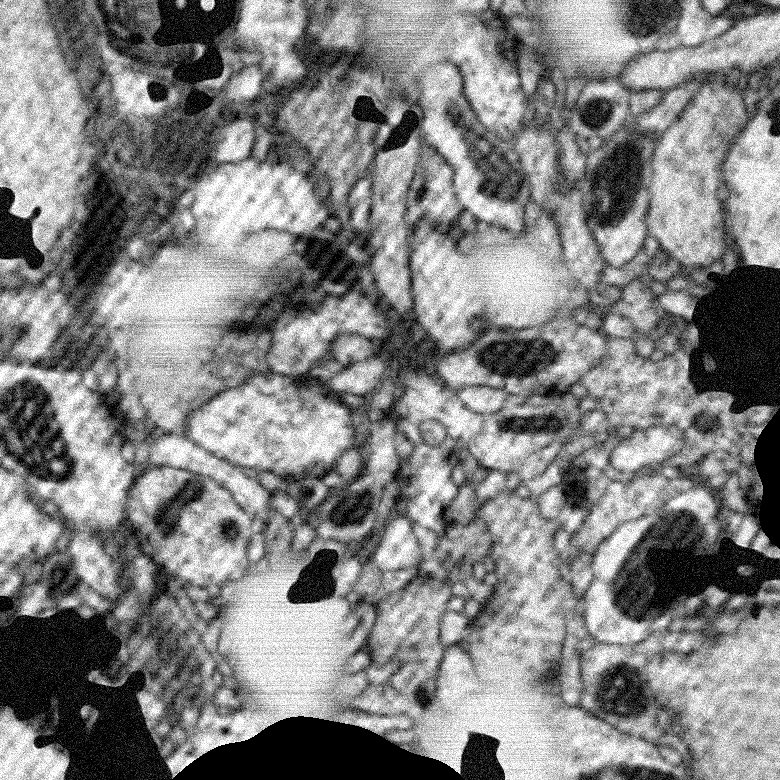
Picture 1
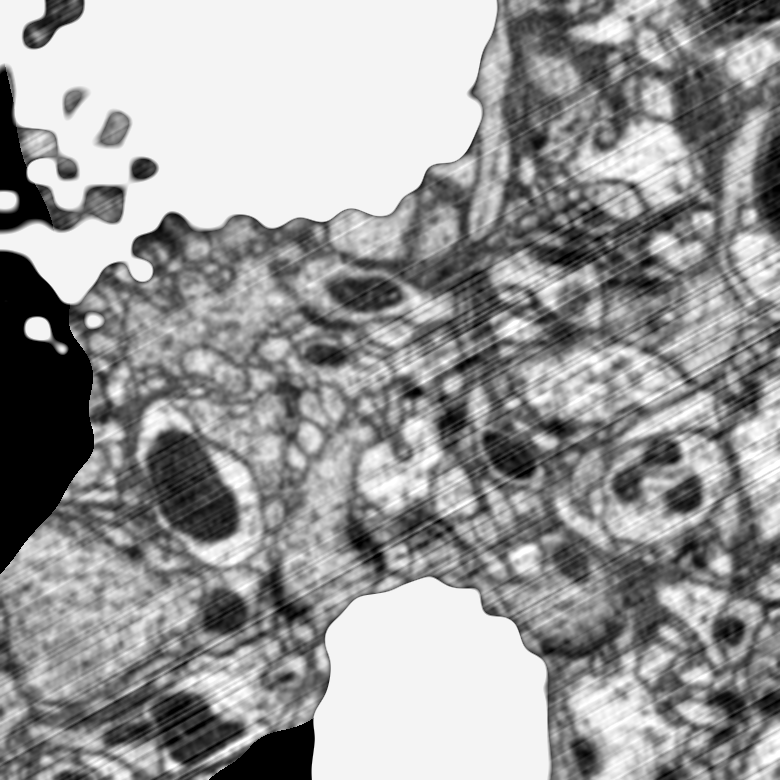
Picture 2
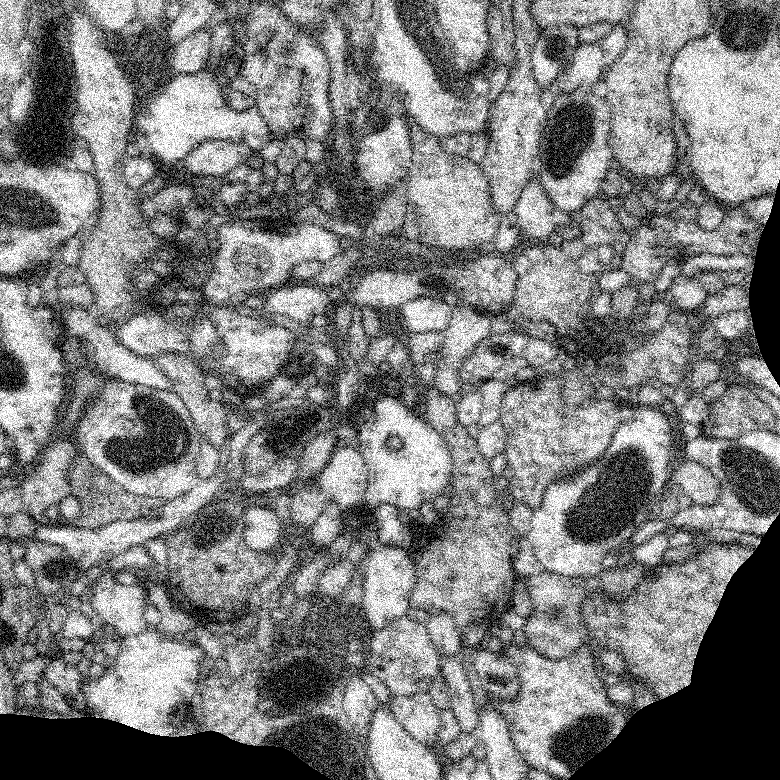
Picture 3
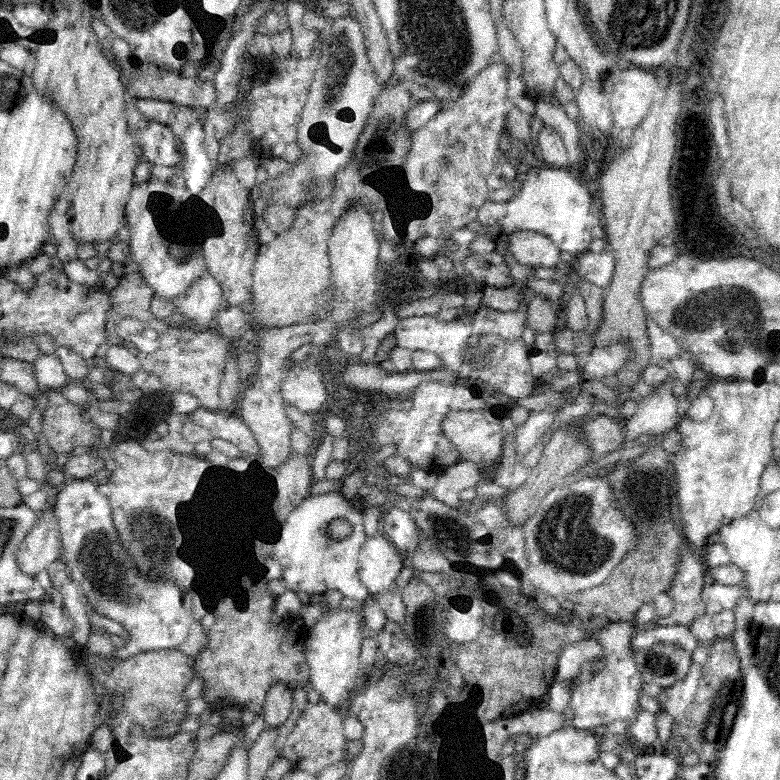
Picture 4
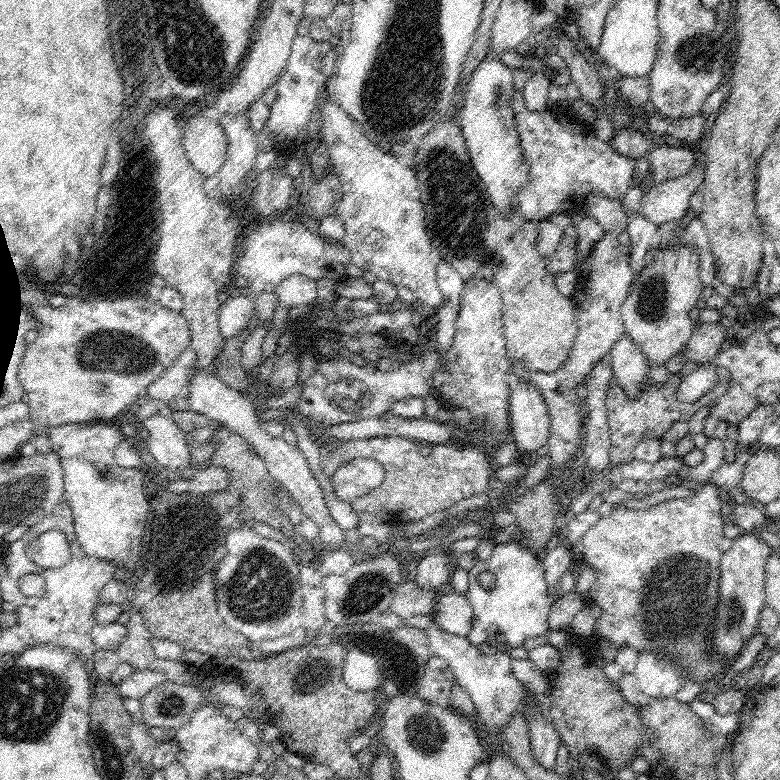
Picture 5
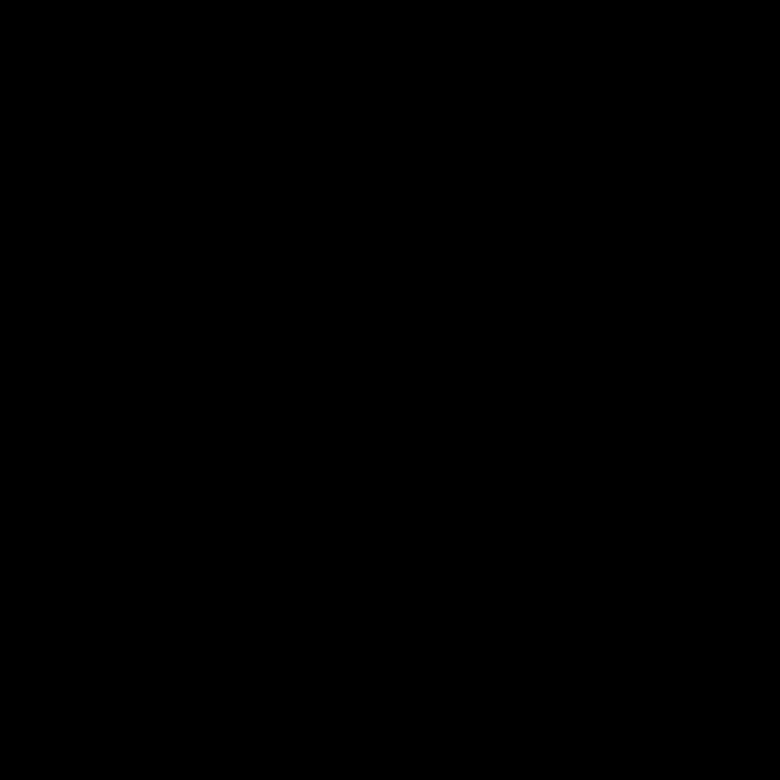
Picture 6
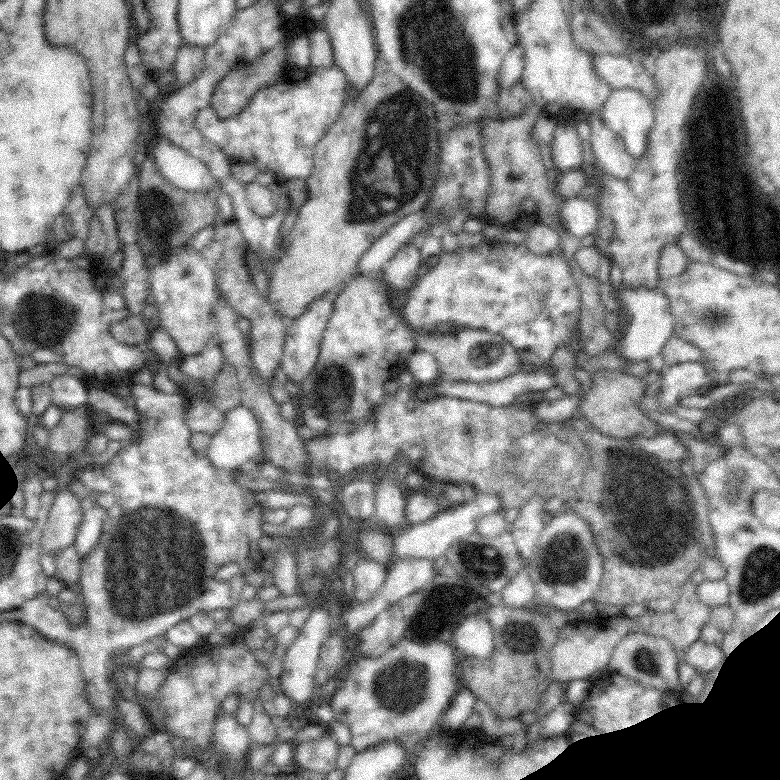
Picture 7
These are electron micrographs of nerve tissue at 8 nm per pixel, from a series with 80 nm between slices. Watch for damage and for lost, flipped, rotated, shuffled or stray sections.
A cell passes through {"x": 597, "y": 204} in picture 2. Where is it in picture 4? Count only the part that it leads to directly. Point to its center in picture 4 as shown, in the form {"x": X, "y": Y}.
{"x": 536, "y": 250}

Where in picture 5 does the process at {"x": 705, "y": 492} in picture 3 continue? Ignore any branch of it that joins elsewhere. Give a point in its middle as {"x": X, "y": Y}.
{"x": 779, "y": 596}

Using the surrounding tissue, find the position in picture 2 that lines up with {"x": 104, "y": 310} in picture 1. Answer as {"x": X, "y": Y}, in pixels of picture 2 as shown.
{"x": 769, "y": 275}

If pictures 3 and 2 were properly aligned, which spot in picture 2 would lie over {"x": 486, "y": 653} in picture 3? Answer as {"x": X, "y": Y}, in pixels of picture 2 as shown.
{"x": 292, "y": 658}

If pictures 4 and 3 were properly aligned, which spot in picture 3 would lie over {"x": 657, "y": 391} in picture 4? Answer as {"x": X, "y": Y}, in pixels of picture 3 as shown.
{"x": 74, "y": 295}

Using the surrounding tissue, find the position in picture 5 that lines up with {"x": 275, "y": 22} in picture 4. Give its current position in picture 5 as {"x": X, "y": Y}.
{"x": 563, "y": 70}

